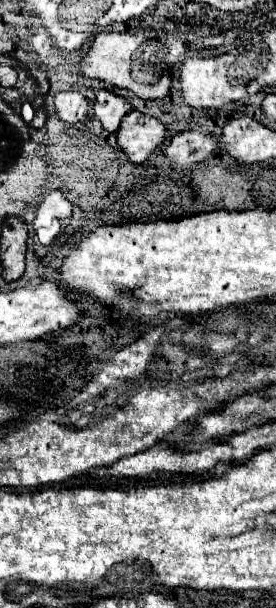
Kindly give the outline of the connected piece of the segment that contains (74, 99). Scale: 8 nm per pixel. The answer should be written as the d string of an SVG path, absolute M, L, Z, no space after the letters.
M69 90L69 92L55 94L55 108L57 108L57 114L61 120L65 120L69 124L77 124L89 116L91 102L85 94Z

